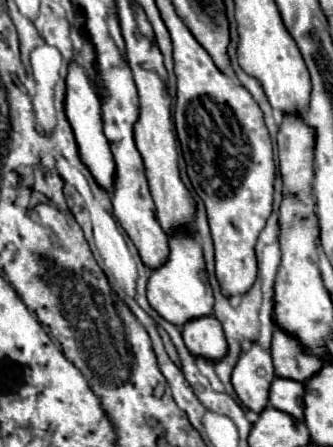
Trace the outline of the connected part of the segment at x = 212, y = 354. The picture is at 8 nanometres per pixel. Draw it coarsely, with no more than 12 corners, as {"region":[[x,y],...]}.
{"region":[[205,316],[183,326],[191,356],[219,362],[227,340],[217,318]]}

